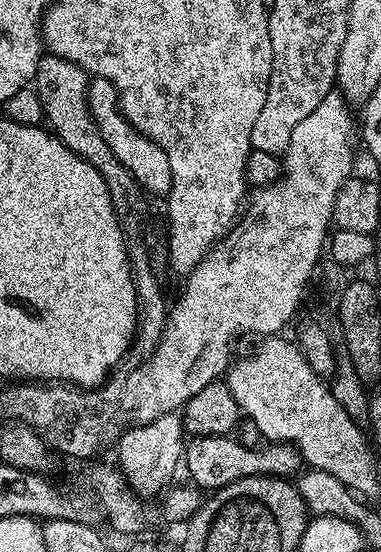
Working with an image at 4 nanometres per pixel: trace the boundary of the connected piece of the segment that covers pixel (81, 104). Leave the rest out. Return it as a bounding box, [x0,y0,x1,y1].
[32,54,168,361]

